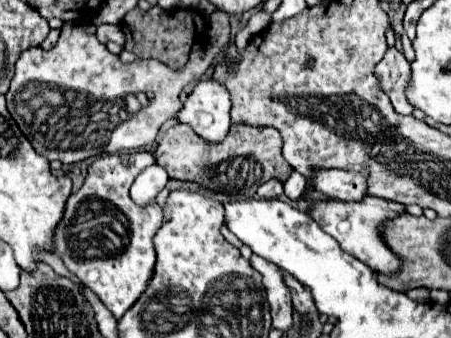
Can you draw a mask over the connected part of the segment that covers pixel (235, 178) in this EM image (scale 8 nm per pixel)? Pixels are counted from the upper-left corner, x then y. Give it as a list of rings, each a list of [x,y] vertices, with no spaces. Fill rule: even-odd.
[[[174,125],[158,143],[156,163],[160,163],[172,179],[196,181],[210,191],[240,197],[254,197],[264,181],[278,179],[284,183],[292,173],[292,167],[288,167],[282,157],[282,135],[274,127],[232,125],[222,143],[210,143],[196,135],[192,127]]]

